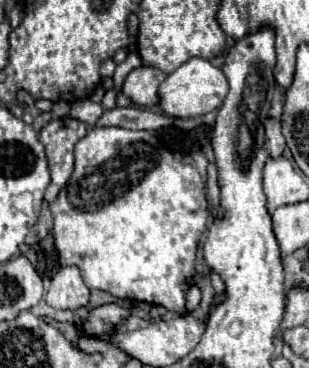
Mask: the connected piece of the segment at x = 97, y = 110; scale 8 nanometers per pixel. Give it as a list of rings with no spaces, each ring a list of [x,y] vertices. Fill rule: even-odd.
[[[80,99],[80,101],[74,101],[72,107],[70,107],[70,117],[86,123],[88,127],[94,127],[94,123],[98,121],[98,117],[102,115],[102,105],[100,103],[94,103],[90,99]]]

